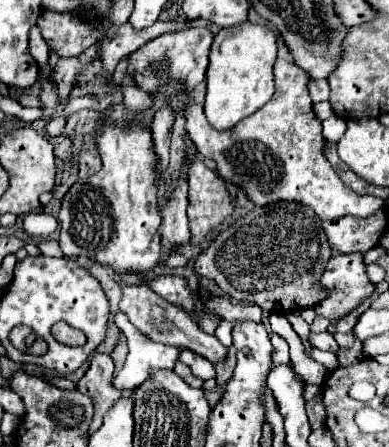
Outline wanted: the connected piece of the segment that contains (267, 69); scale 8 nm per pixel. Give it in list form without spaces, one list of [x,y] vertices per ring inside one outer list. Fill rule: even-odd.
[[[241,22],[237,26],[221,28],[211,44],[207,68],[207,96],[205,116],[217,130],[231,130],[237,122],[257,112],[267,104],[275,92],[273,64],[277,60],[277,36],[263,24]]]

